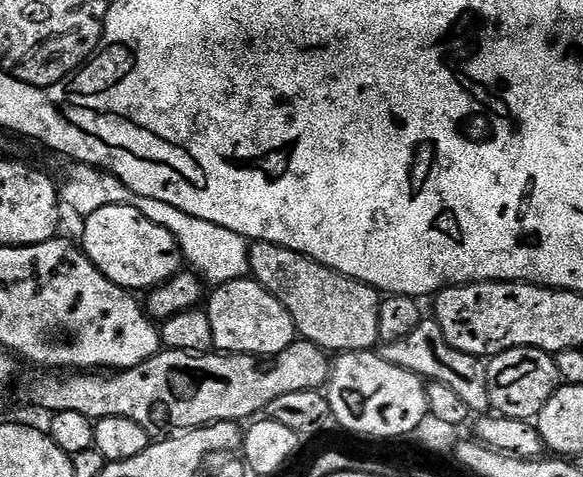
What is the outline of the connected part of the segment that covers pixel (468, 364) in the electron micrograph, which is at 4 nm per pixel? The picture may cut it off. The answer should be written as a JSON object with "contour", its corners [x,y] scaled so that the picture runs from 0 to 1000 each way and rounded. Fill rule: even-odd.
{"contour":[[[724,667],[719,690],[710,690],[705,706],[691,706],[691,715],[654,719],[650,740],[657,757],[710,778],[724,797],[758,803],[772,816],[780,816],[780,826],[803,849],[806,864],[832,866],[840,860],[834,763],[820,746],[794,740],[774,725],[760,706],[760,690],[753,690],[748,669]]]}

